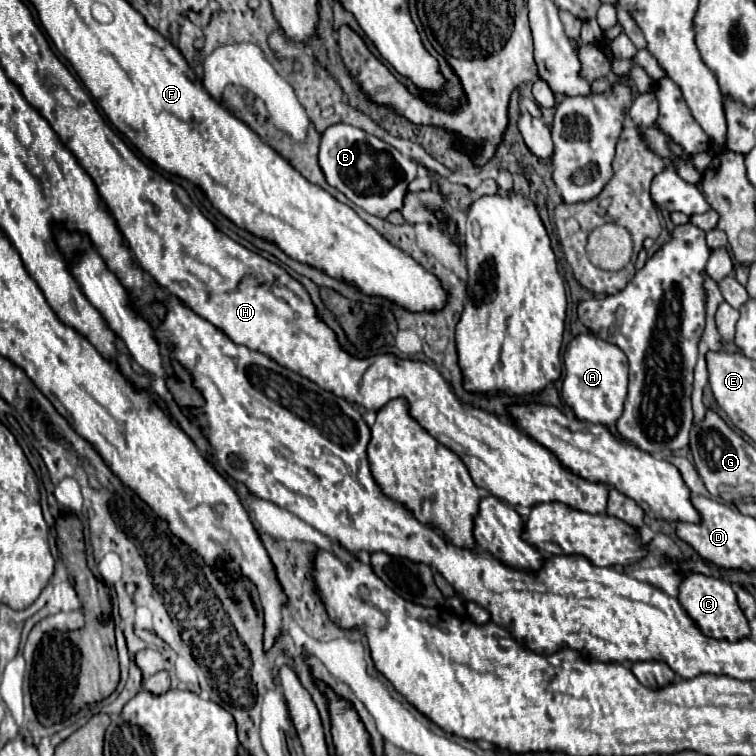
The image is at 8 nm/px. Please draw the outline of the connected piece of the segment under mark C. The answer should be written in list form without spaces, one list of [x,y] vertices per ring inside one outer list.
[[[690,573],[680,583],[678,601],[684,607],[684,611],[688,613],[688,617],[698,625],[698,629],[706,637],[726,639],[726,641],[740,641],[740,639],[750,635],[748,621],[746,621],[744,613],[740,611],[738,603],[736,603],[736,593],[732,591],[732,585],[722,581],[722,579],[706,577],[706,575],[700,575],[700,573]]]

